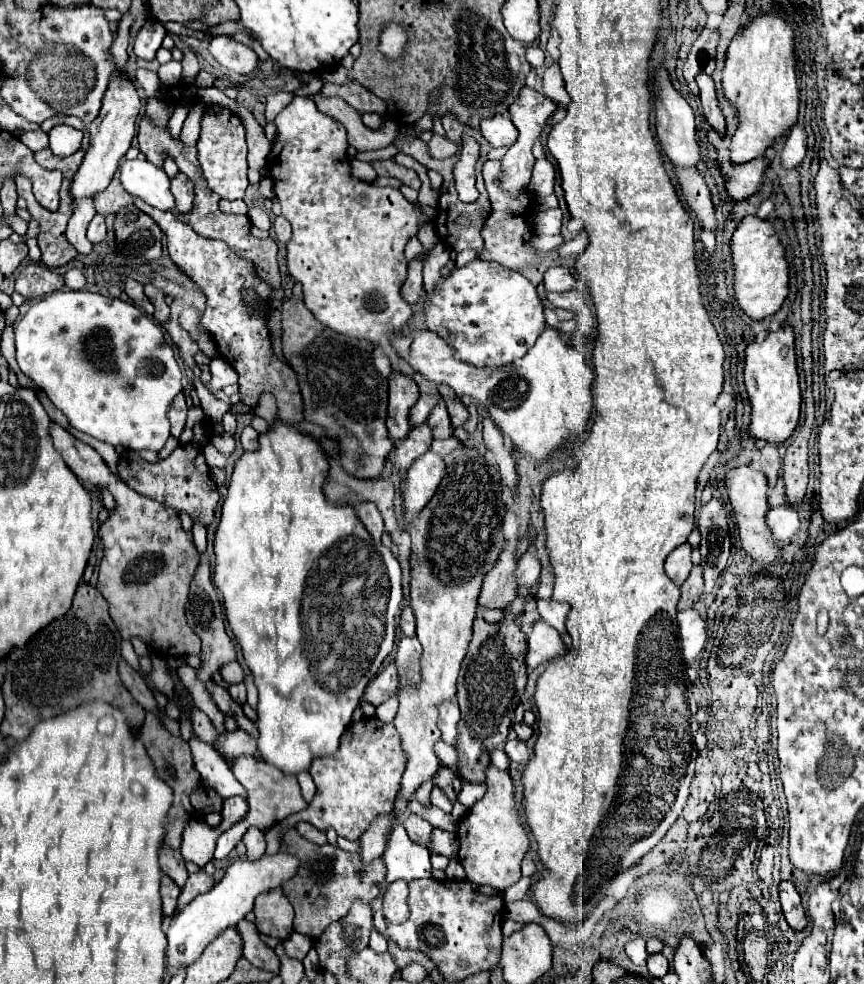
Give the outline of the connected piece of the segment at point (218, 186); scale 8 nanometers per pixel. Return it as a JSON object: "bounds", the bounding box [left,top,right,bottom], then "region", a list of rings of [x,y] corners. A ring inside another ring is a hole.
{"bounds":[197,107,249,199],"region":[[[207,107],[203,121],[201,121],[201,135],[197,141],[199,151],[199,165],[207,179],[211,191],[221,195],[223,199],[241,199],[245,189],[249,187],[247,181],[247,141],[245,141],[245,127],[239,117],[235,117],[229,109],[221,107]]]}

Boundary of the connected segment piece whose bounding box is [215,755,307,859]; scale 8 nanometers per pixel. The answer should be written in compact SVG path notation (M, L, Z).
M243 755L243 757L237 757L233 761L233 773L237 777L239 783L243 783L243 787L247 789L247 801L248 811L247 815L235 823L231 829L223 831L217 839L217 849L215 849L215 859L225 859L233 849L235 845L241 841L241 837L245 835L245 831L249 827L257 827L259 831L269 831L275 823L283 821L285 817L297 813L297 811L303 811L307 807L305 799L301 797L301 791L299 791L299 783L295 777L289 777L289 775L283 775L279 769L271 767L269 763L265 761L257 761L257 757L253 755Z

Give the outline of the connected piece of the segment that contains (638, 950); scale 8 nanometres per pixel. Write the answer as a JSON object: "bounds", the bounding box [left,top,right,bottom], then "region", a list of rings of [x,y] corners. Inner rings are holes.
{"bounds":[625,939,647,965],"region":[[[633,939],[625,945],[625,951],[629,955],[629,959],[635,963],[635,965],[645,965],[647,961],[647,951],[645,951],[645,941],[643,939]]]}

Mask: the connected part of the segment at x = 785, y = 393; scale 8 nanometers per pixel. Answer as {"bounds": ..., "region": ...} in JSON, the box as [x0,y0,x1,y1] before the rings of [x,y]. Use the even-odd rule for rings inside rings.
{"bounds":[745,325,801,443],"region":[[[781,325],[777,331],[759,343],[751,343],[745,351],[745,387],[751,399],[751,437],[765,439],[769,443],[783,443],[799,421],[801,391],[797,375],[797,355],[795,355],[795,331],[791,325]]]}

